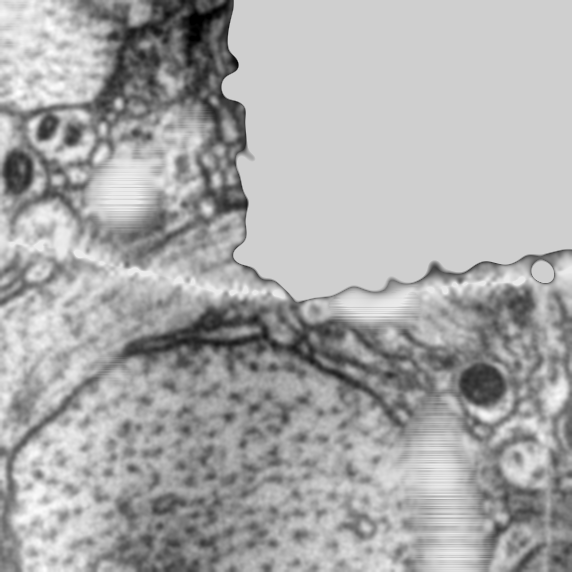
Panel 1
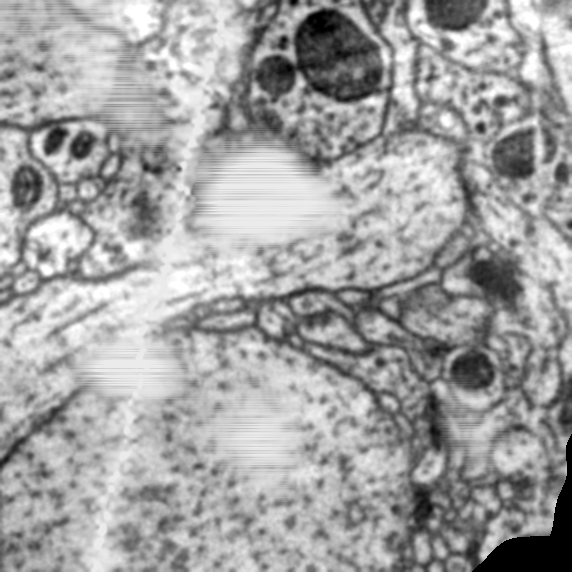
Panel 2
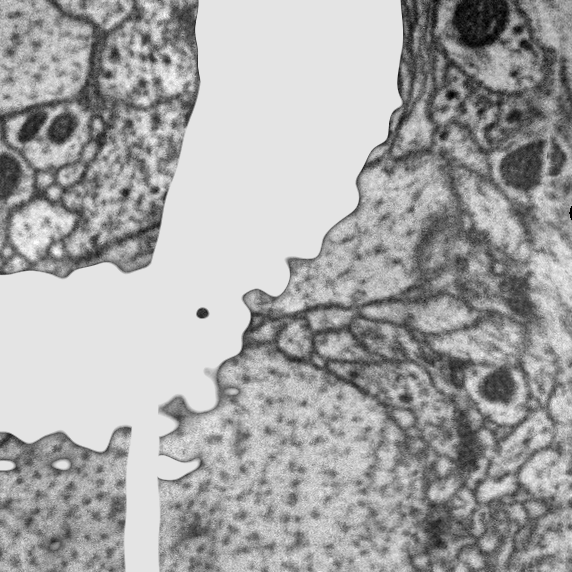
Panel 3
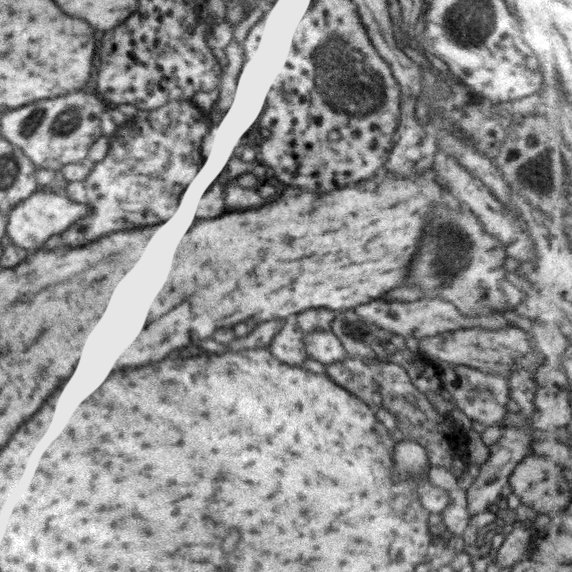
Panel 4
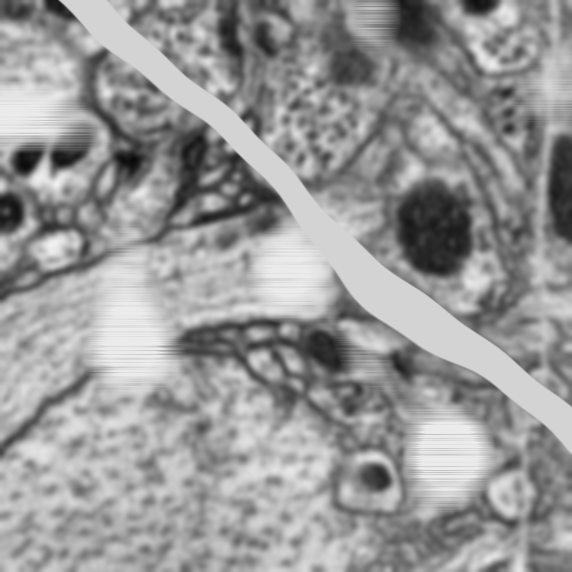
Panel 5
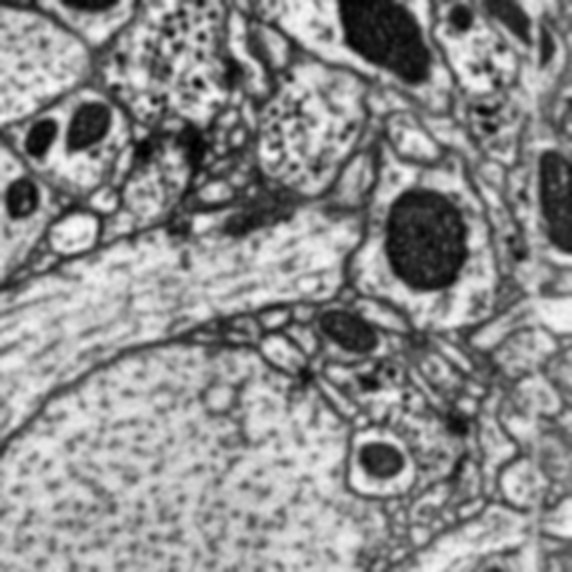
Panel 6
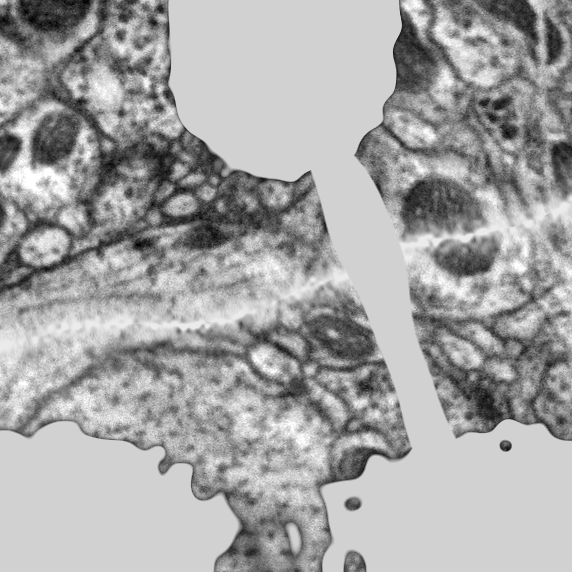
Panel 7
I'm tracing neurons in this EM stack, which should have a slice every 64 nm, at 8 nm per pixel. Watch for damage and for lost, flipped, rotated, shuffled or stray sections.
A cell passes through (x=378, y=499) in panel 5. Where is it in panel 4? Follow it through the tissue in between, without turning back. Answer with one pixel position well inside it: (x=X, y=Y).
(x=411, y=458)

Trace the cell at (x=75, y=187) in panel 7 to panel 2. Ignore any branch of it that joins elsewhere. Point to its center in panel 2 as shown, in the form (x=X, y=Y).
(x=73, y=150)

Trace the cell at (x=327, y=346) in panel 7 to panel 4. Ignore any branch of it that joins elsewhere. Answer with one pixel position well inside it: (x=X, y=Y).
(x=360, y=340)

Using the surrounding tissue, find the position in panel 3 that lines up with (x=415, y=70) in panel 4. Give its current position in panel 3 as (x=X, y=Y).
(x=428, y=69)

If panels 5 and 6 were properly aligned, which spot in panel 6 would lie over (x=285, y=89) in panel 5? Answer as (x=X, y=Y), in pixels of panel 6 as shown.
(x=277, y=99)

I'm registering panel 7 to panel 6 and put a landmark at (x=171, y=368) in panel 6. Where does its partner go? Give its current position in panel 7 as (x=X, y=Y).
(x=158, y=376)

